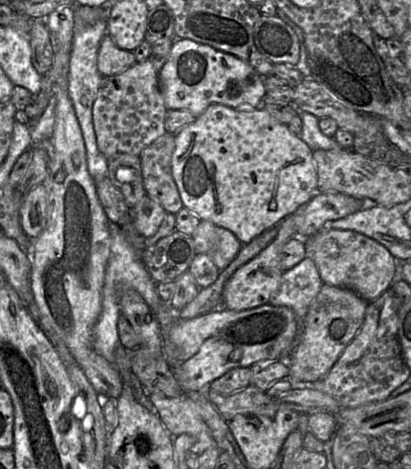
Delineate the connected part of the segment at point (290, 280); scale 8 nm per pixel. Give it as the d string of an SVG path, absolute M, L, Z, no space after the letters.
M305 257L283 273L278 292L269 301L273 306L289 307L296 314L296 343L303 336L307 312L322 285L323 281L315 262L312 258Z

